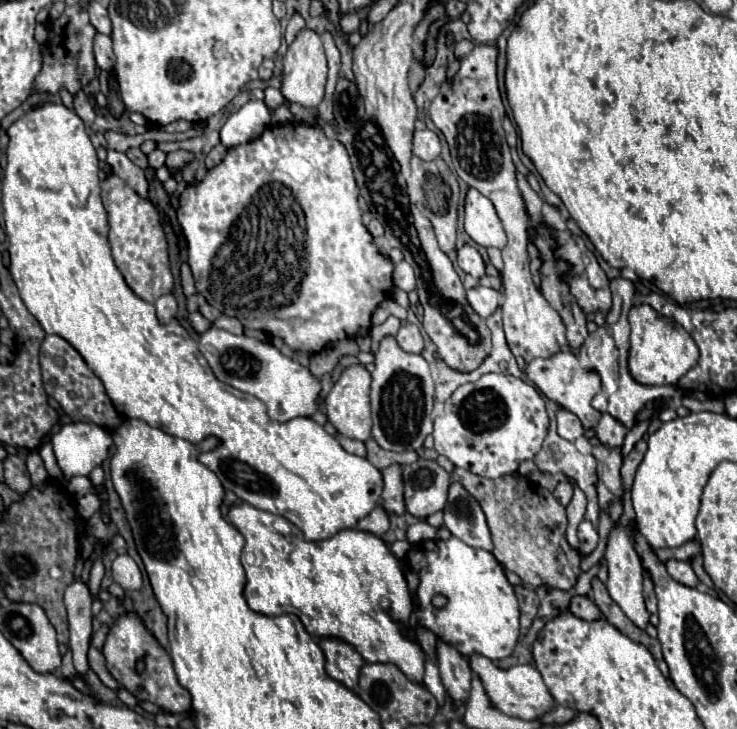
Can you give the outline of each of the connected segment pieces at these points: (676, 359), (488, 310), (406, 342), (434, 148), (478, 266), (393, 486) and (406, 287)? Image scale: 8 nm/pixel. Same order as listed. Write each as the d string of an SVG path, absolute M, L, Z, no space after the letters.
M633 306L629 312L631 326L631 350L629 350L629 372L631 376L647 386L655 384L677 384L679 378L699 362L699 348L685 328L665 320L651 306Z
M475 286L471 290L467 290L467 300L471 304L471 308L481 316L481 318L489 318L495 308L501 302L501 294L493 288L485 288L485 286Z
M403 324L395 336L397 344L405 350L405 352L411 352L411 354L421 354L423 350L423 336L419 332L419 328L415 324Z
M417 130L413 136L413 154L421 160L435 160L441 154L439 136L433 130Z
M465 244L463 248L457 250L457 264L459 264L459 268L463 272L471 274L477 280L485 274L485 262L483 262L479 250L475 246L471 246L471 244Z
M393 464L387 466L383 472L385 488L381 494L381 508L389 514L403 516L405 514L405 504L403 504L403 482L401 482L401 466Z
M403 260L399 264L395 264L395 272L393 272L393 284L397 288L401 288L403 292L413 292L415 290L415 276L413 276L413 268Z

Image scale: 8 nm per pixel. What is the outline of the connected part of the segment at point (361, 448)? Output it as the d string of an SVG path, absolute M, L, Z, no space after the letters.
M335 434L335 438L339 440L339 444L341 444L347 452L357 454L357 456L365 456L365 444L363 444L363 442L359 442L359 440L351 440L351 438L343 436L343 434Z

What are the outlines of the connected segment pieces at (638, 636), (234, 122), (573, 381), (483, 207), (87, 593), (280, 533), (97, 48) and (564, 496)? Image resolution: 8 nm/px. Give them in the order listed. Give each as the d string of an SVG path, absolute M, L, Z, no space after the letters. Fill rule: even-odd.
M597 578L593 580L591 598L593 598L593 602L597 604L597 608L601 610L603 618L605 618L611 626L615 626L621 634L625 634L625 636L627 636L627 638L631 638L633 642L643 644L643 646L653 654L653 658L655 658L655 660L663 660L663 656L661 656L661 644L659 644L655 638L651 638L645 630L635 628L635 626L627 620L627 616L621 612L621 608L617 608L617 604L615 604L615 602L611 600L611 596L607 594L605 584L603 584L603 582L599 582Z
M249 100L237 112L233 112L221 128L221 144L235 148L239 144L253 142L269 126L271 112L263 100Z
M559 352L559 354L551 356L551 358L545 358L545 360L543 358L531 360L527 364L525 374L549 400L559 402L565 410L577 414L585 428L595 428L597 426L601 414L591 406L591 400L599 392L601 382L597 380L597 376L593 376L593 372L585 372L585 368L581 368L581 364L579 364L575 354Z
M469 186L465 199L464 230L485 248L503 248L507 244L507 236L497 218L493 202L473 186Z
M73 580L65 590L65 608L67 608L67 620L69 622L69 648L73 652L73 664L79 676L85 676L89 670L87 664L87 650L93 630L93 614L91 614L91 590L89 584L81 580Z
M247 502L231 506L227 518L245 536L241 564L247 574L247 584L245 584L243 594L253 612L265 614L265 616L295 614L301 618L305 630L311 636L317 638L317 634L319 634L319 638L333 636L333 638L345 640L345 642L353 644L367 662L391 662L397 668L401 668L401 672L405 672L405 676L409 676L409 680L421 684L425 654L423 654L419 642L407 642L407 638L403 636L409 614L413 610L411 594L407 588L407 596L405 596L405 576L403 576L401 564L389 552L387 544L381 538L377 538L369 532L349 528L349 530L337 532L333 538L307 544L301 530L297 526L293 526L289 520L285 520L283 516L253 508ZM381 598L391 600L389 614L381 610L381 606L379 606Z
M97 32L95 34L95 42L93 42L93 52L95 52L95 60L97 66L103 70L111 70L113 68L113 48L111 48L111 36Z
M567 480L559 482L557 488L555 488L555 492L553 492L553 496L559 500L559 504L567 506L567 504L571 502L571 496L573 496L573 488L571 488L571 484L569 484Z

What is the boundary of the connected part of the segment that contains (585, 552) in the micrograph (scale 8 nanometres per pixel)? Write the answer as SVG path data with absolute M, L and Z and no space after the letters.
M583 520L579 524L579 552L581 556L589 556L595 548L597 548L597 542L599 542L599 534L595 530L595 526L589 522L589 520Z

